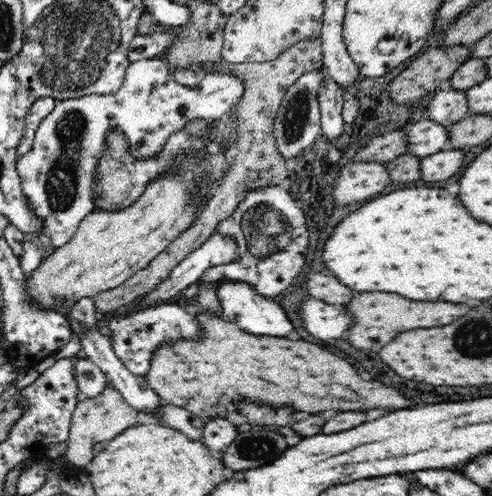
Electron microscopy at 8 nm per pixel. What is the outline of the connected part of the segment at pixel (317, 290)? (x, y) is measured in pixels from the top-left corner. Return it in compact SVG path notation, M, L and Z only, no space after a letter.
M308 274L304 282L306 291L312 299L322 300L326 304L348 304L356 292L340 284L334 276L322 276L322 274Z

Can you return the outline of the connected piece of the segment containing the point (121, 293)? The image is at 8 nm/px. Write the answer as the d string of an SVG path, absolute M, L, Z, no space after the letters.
M320 38L301 40L293 44L292 48L281 52L278 58L268 62L232 63L221 58L216 62L198 62L196 65L200 67L202 74L232 75L238 77L244 85L242 98L235 106L239 140L235 142L229 171L223 176L218 186L212 190L212 196L206 200L206 204L188 230L173 240L166 250L157 254L146 268L136 272L126 282L112 290L99 292L92 297L95 302L95 310L104 316L129 309L139 297L156 288L160 282L164 282L177 264L180 264L193 250L200 248L208 240L212 230L216 228L216 224L234 212L238 202L244 198L246 190L256 190L256 188L269 183L285 185L290 172L286 167L286 160L276 149L277 144L274 141L274 135L272 135L274 116L276 116L281 100L289 86L292 86L298 78L307 72L324 69Z

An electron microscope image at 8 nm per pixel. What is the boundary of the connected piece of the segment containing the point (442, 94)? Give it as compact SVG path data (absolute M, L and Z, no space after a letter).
M436 90L426 106L427 118L440 126L450 127L455 122L470 116L466 94L457 90Z

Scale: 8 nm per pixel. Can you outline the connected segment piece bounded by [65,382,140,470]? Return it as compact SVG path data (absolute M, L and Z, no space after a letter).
M110 382L105 386L104 392L98 398L82 400L77 402L76 410L70 418L69 436L65 455L67 460L75 464L81 470L92 460L92 446L96 442L106 443L124 432L126 428L136 426L140 414L126 403L126 400L120 395L120 392L111 385Z

